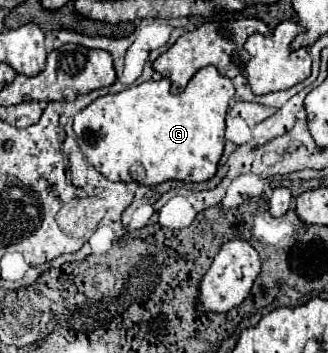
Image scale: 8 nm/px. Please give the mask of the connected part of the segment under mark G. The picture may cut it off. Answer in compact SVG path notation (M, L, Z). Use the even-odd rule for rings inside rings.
M208 65L200 69L178 95L170 91L168 79L160 79L132 85L116 95L98 97L74 117L74 133L78 135L80 151L108 181L136 181L140 185L160 185L168 179L206 181L216 175L218 161L222 157L224 117L232 97L232 79L220 75L216 67Z

